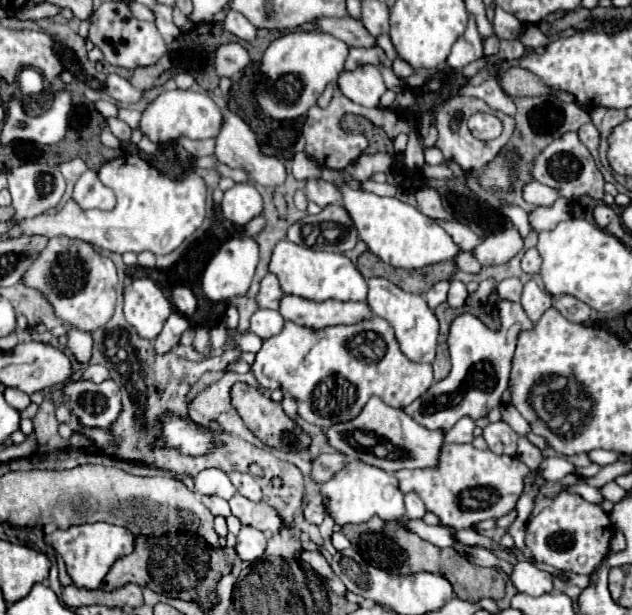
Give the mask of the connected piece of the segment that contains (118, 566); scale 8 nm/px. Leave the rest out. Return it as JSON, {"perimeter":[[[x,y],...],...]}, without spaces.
{"perimeter":[[[136,538],[134,552],[116,560],[116,564],[110,568],[108,576],[104,578],[102,590],[112,592],[116,588],[122,588],[124,584],[138,584],[146,586],[152,582],[148,574],[148,558],[150,558],[150,548],[144,538]]]}

